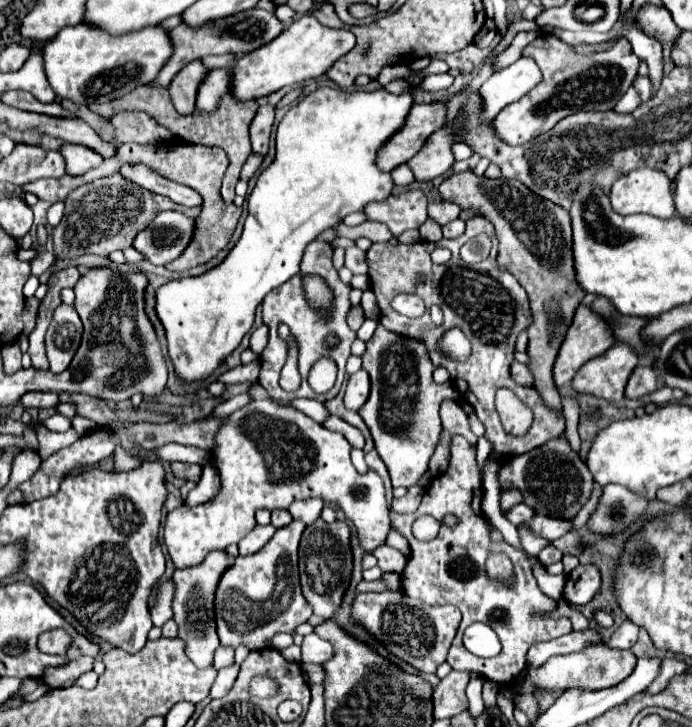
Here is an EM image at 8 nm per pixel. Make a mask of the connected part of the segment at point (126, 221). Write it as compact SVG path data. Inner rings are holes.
M120 174L98 178L90 184L76 188L72 194L68 194L64 204L64 216L60 224L52 230L56 258L66 258L66 254L82 254L82 250L96 252L100 256L108 256L114 250L124 250L132 246L136 234L148 228L154 216L162 210L176 210L190 218L198 216L198 208L184 208L180 204L174 204L164 196L152 194L138 184L132 184Z

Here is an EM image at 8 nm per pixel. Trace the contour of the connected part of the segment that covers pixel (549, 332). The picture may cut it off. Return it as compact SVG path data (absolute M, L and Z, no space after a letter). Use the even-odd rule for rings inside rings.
M472 172L454 174L440 184L442 200L456 202L458 206L478 208L484 218L488 218L500 242L498 264L504 266L528 292L534 324L528 328L528 356L530 370L534 374L534 388L542 394L550 408L562 408L558 388L552 380L552 364L556 362L556 352L564 342L564 332L572 324L572 316L586 296L586 292L576 284L574 260L572 260L572 232L570 216L558 204L536 196L518 180L488 180Z

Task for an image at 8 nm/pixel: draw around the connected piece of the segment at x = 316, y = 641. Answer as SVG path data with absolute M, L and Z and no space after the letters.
M316 632L304 636L302 642L302 662L304 664L320 664L332 656L332 644L322 640Z

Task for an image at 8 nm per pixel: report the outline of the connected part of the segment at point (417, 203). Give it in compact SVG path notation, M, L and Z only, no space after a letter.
M406 190L402 194L392 194L382 202L372 202L364 208L368 220L376 220L386 224L394 236L400 236L404 230L420 228L426 214L426 194L422 190Z

